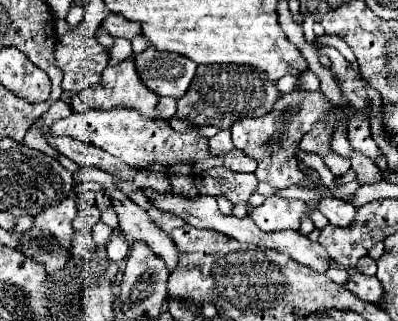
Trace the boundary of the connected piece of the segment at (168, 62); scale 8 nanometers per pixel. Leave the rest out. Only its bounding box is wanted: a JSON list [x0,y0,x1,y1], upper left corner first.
[133,47,197,99]

